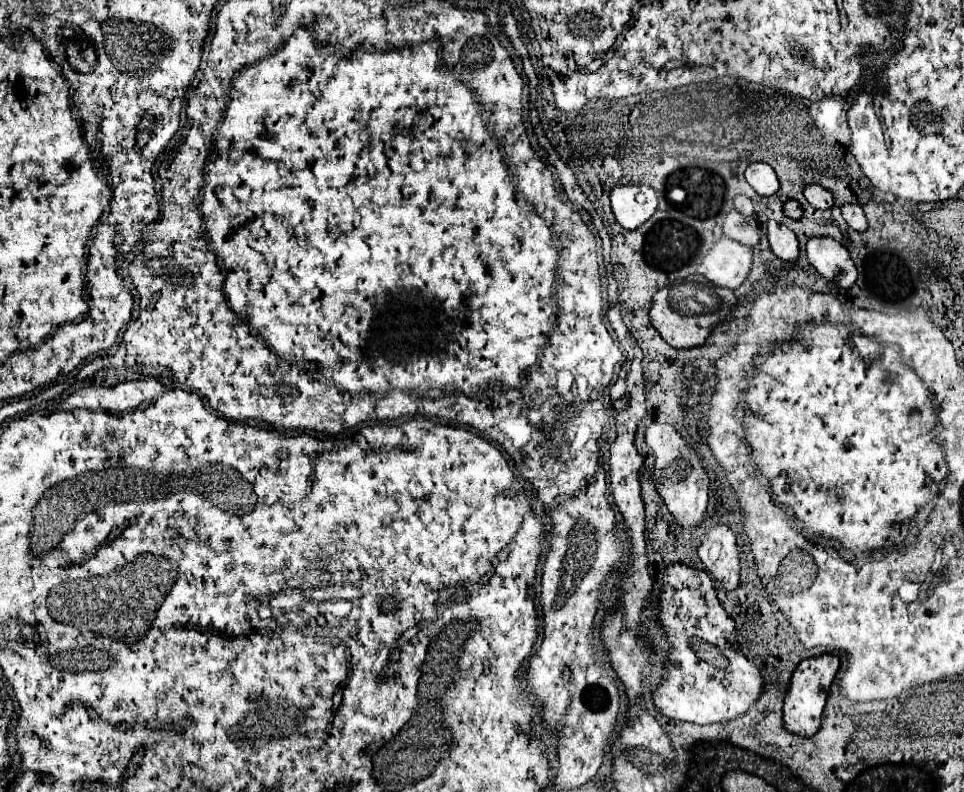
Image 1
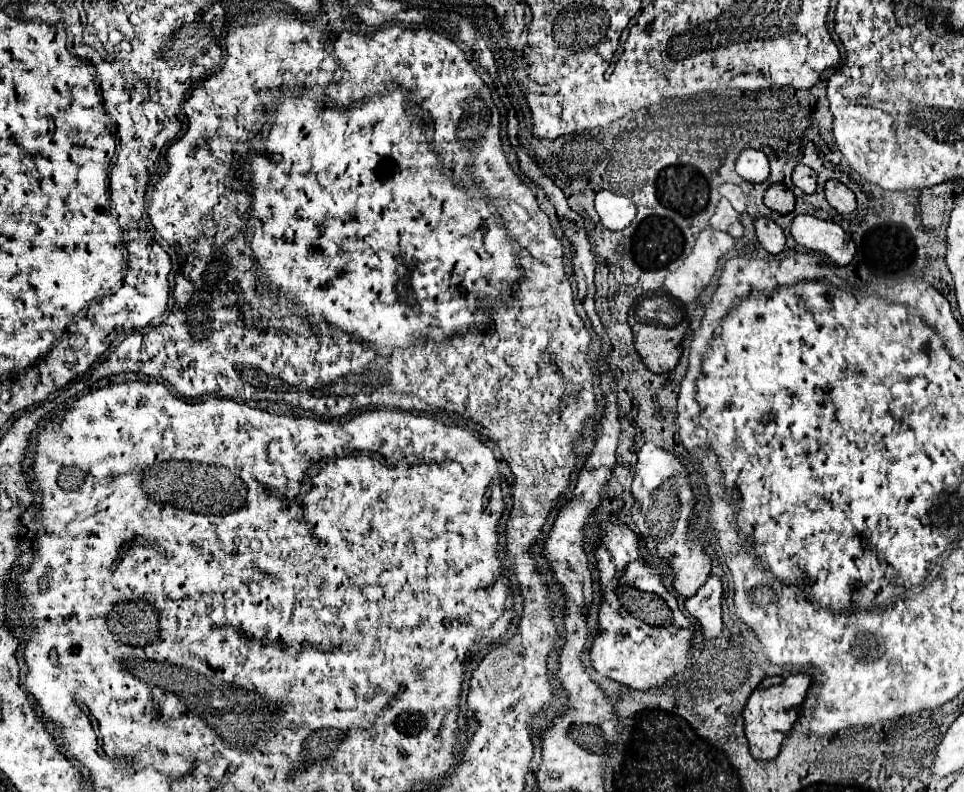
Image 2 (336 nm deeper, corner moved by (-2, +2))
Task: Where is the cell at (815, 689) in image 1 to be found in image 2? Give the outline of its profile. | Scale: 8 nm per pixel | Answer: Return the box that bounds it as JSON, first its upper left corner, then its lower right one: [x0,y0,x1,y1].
[743,674,811,760]

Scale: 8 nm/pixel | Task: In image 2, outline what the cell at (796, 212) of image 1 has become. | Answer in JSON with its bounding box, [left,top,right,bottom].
[763,184,795,214]

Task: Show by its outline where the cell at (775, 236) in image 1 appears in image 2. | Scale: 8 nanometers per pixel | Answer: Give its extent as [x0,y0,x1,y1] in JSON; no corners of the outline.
[753,216,785,254]

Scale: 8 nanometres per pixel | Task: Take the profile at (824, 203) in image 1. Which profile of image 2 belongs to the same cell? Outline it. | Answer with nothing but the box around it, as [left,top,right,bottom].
[791,164,817,194]

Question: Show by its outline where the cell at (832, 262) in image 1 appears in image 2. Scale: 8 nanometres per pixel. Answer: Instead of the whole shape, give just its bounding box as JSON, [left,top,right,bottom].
[791,214,855,266]

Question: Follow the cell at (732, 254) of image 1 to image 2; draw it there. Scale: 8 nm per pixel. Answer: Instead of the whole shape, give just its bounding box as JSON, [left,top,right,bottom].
[663,228,735,304]

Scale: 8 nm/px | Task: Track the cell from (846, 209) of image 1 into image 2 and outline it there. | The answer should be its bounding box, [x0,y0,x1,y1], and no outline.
[825,180,857,214]

